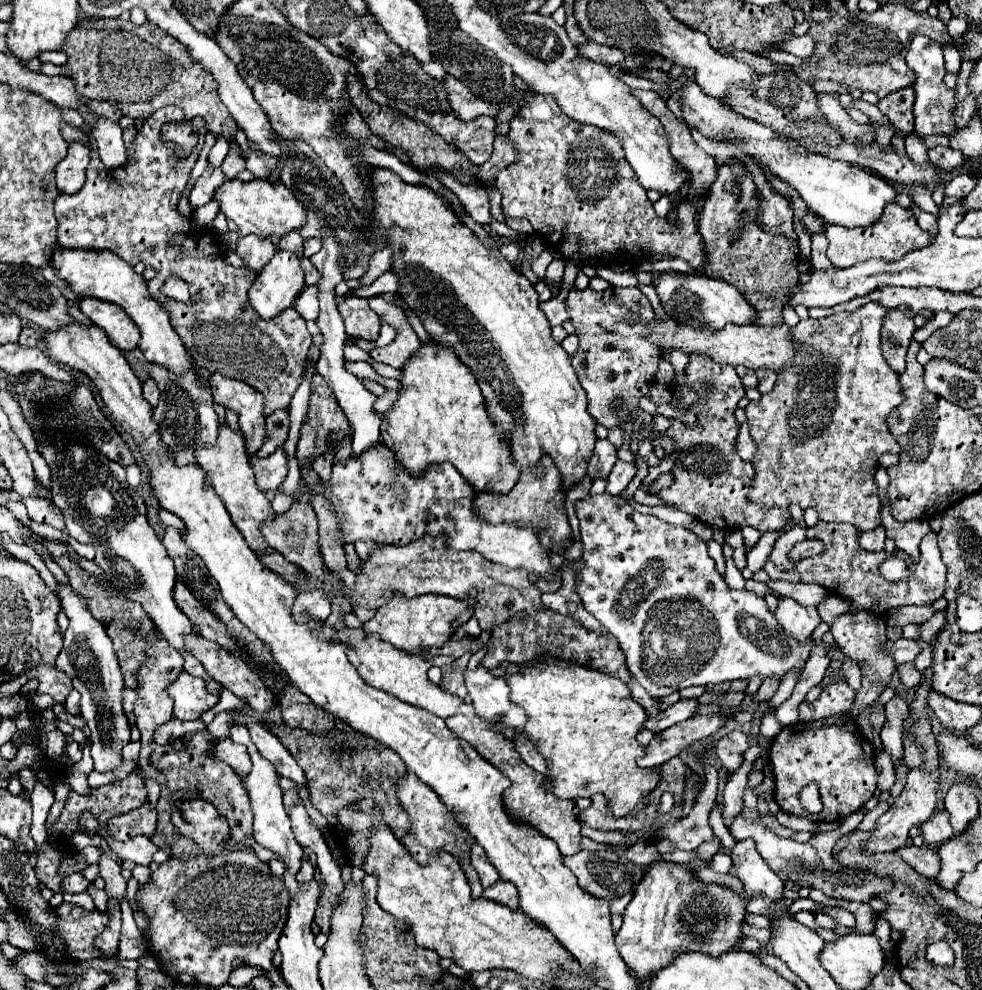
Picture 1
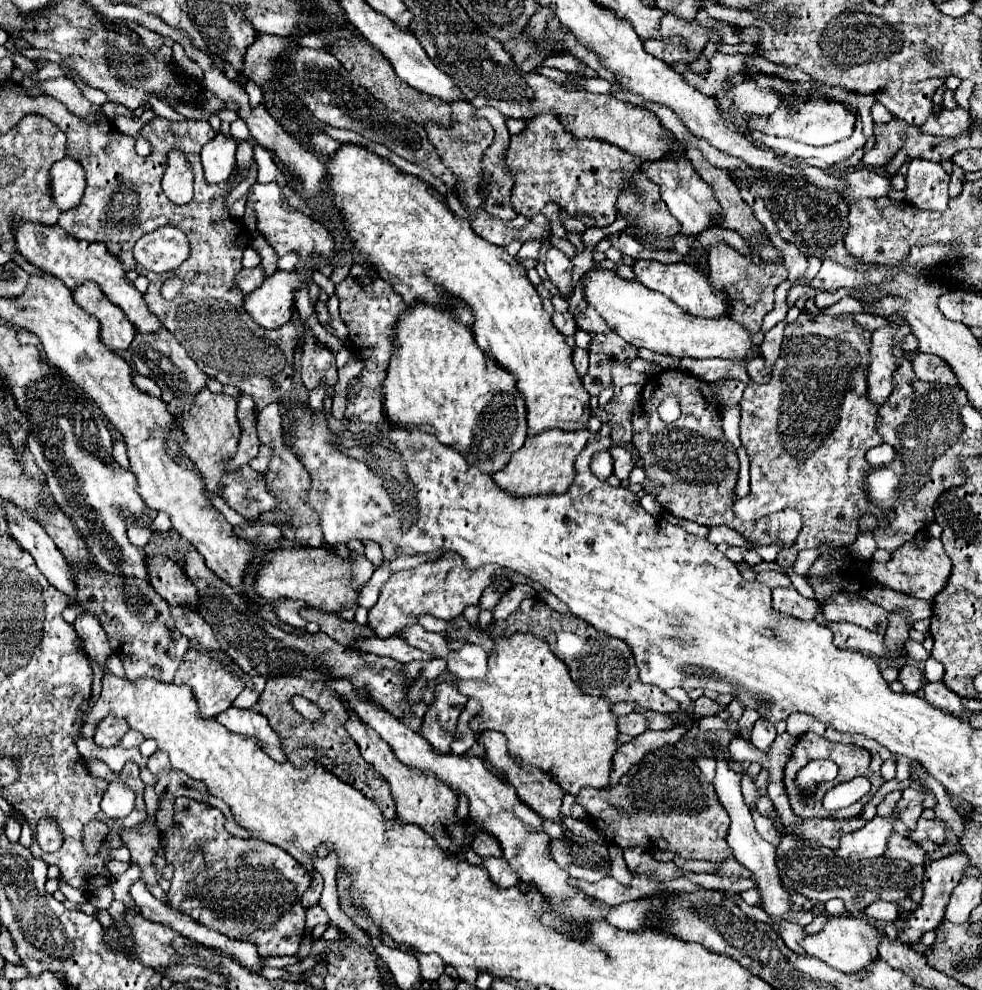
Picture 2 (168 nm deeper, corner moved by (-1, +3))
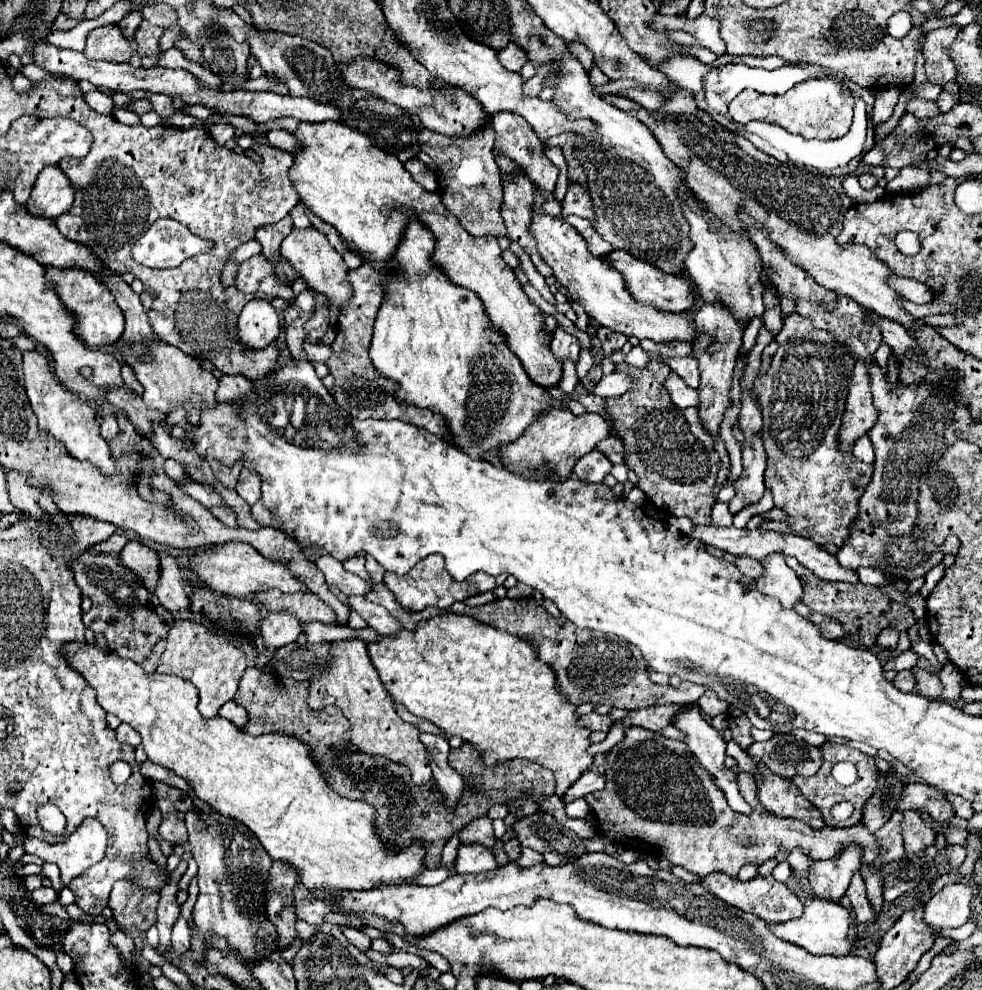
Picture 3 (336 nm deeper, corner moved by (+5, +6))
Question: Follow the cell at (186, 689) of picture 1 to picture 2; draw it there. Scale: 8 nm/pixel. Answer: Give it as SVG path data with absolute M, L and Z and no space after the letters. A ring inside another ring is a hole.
M196 647L188 649L188 657L184 659L184 663L180 665L180 669L174 675L174 683L188 685L192 689L202 717L216 717L218 713L226 711L232 705L232 701L238 697L238 693L244 689L242 671L234 663L224 663L218 657L206 651L200 651Z

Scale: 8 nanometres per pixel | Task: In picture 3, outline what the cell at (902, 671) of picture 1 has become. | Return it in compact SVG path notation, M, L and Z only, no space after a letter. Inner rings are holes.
M902 670L902 672L896 674L896 678L892 680L892 684L894 684L898 690L902 690L902 692L912 692L916 682L914 682L914 676L912 676L910 670Z

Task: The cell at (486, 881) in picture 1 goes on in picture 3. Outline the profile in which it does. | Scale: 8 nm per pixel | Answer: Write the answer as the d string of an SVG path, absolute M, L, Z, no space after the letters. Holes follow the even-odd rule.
M488 816L476 818L474 822L468 822L460 832L458 838L462 844L482 844L486 848L492 848L496 842L492 820Z

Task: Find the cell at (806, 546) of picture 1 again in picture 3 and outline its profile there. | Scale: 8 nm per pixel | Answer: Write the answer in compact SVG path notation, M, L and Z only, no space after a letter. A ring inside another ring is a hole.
M792 314L784 318L784 326L776 336L778 352L766 372L766 378L754 380L754 396L762 406L762 438L768 456L768 466L764 472L764 482L772 492L774 504L787 514L785 522L794 534L810 538L814 542L832 542L842 546L848 538L848 524L858 514L858 498L872 478L874 468L856 460L852 454L844 454L838 448L838 432L842 426L844 404L848 396L848 382L854 368L854 358L846 348L834 340L830 332L816 330L808 318Z

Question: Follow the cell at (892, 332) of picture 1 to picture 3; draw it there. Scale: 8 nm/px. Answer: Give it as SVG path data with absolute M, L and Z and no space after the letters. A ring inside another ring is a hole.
M858 360L854 364L852 380L850 380L850 392L846 400L846 414L842 418L842 430L840 430L840 442L842 450L852 450L854 442L862 438L862 434L868 434L868 430L874 426L878 414L872 404L872 392L870 392L870 378L866 376L864 362Z

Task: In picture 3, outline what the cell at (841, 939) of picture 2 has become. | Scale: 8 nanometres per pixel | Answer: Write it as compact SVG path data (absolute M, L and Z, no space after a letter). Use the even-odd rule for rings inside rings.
M810 898L804 902L804 914L800 918L780 922L780 924L766 924L770 926L770 932L786 942L798 944L810 954L832 954L832 956L846 956L850 954L850 948L856 942L856 918L850 910L840 906L838 902L826 900L826 898Z

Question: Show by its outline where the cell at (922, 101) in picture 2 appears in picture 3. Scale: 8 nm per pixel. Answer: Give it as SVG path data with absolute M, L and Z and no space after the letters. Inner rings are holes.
M958 25L932 30L926 34L926 76L932 84L944 86L954 80L954 64L948 58L948 46L960 31Z

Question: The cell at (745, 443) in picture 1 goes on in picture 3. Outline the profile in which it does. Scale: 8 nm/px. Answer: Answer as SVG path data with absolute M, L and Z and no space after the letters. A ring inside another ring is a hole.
M717 501L712 508L712 524L714 526L732 526L732 514L728 504Z

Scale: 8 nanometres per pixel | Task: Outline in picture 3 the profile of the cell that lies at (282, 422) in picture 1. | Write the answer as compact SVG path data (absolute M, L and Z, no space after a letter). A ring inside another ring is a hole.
M242 470L236 492L246 500L248 506L254 506L260 500L260 478L254 472Z

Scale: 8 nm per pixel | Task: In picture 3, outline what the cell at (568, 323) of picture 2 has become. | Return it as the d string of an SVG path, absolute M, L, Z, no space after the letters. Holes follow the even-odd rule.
M556 328L552 344L550 344L552 354L558 358L558 362L564 360L572 360L574 364L578 364L578 356L580 356L580 346L578 340L570 334L566 334L562 328Z

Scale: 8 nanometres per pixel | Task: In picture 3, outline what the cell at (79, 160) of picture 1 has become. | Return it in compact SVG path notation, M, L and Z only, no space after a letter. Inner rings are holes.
M46 166L32 188L30 204L36 206L36 216L42 218L58 218L60 214L68 212L74 202L74 190L70 186L70 180L64 176L64 172L58 170L58 166Z

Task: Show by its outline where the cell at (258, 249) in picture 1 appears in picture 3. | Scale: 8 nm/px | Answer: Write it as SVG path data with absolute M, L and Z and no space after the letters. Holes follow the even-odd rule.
M234 286L226 288L226 306L228 306L236 316L242 312L244 304L246 304L246 302L250 302L252 298L254 298L254 296L244 296L242 292L234 290Z

